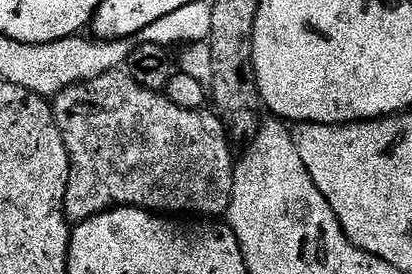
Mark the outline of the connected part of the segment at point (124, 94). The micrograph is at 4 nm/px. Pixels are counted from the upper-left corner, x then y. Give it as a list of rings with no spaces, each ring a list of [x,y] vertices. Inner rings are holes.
[[[123,69],[65,89],[54,96],[53,110],[71,162],[63,206],[68,220],[82,221],[112,207],[139,207],[175,217],[226,216],[231,203],[233,143],[218,115],[210,110],[181,109],[166,94],[137,85]]]

